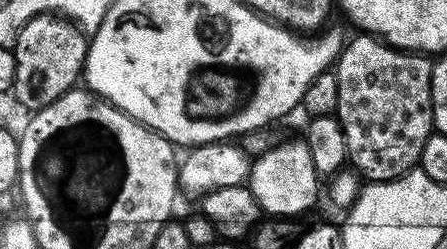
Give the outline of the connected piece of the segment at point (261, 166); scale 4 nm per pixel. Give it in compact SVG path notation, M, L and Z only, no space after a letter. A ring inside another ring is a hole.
M281 139L250 164L247 188L252 191L262 214L269 216L270 213L275 217L273 219L290 219L307 212L316 203L317 181L319 174L315 171L315 162L311 159L311 151L307 151L305 140Z

